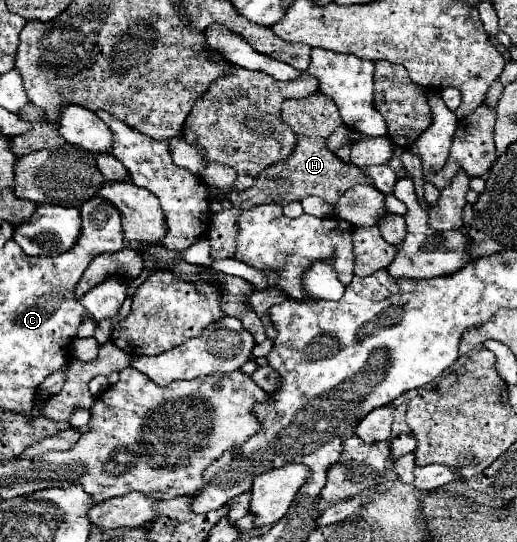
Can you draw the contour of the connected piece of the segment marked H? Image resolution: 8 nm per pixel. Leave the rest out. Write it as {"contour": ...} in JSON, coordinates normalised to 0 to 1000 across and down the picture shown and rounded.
{"contour":[[[609,170],[598,181],[551,185],[547,196],[544,196],[544,221],[551,229],[559,229],[563,240],[574,247],[574,269],[571,269],[567,284],[559,292],[551,292],[551,299],[536,299],[528,306],[516,306],[493,328],[493,339],[482,351],[458,351],[451,343],[451,336],[458,332],[451,310],[424,306],[424,303],[400,306],[397,317],[389,321],[389,332],[397,332],[404,343],[443,351],[443,373],[451,380],[466,380],[474,387],[482,387],[489,380],[501,380],[501,376],[544,376],[544,380],[551,380],[551,376],[559,376],[567,369],[586,369],[590,362],[602,362],[602,358],[625,365],[632,376],[652,376],[660,358],[667,351],[675,351],[679,343],[687,343],[687,339],[721,343],[721,332],[706,321],[702,310],[660,299],[629,269],[632,251],[652,232],[663,232],[656,203],[652,203],[648,188],[636,177],[629,177],[621,170]]]}

